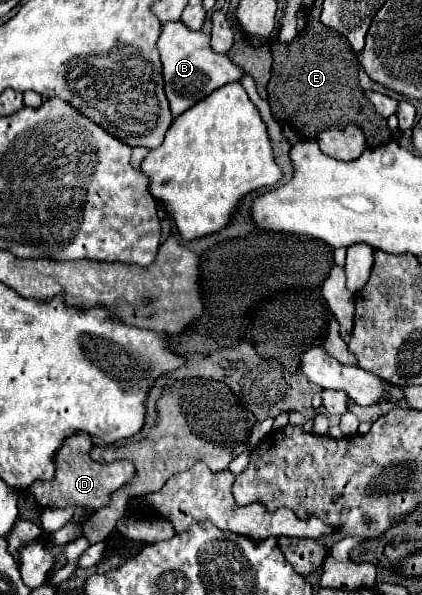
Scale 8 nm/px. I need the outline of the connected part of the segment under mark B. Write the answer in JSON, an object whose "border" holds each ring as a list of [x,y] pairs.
{"border":[[[168,22],[162,26],[158,50],[162,54],[166,96],[168,96],[170,108],[172,108],[172,116],[180,116],[184,110],[188,110],[196,102],[204,100],[208,94],[212,94],[220,86],[242,80],[242,76],[244,76],[244,70],[240,66],[236,66],[226,54],[212,52],[210,34],[206,34],[202,30],[190,32],[190,28],[186,28],[186,24],[182,24],[182,22]]]}

